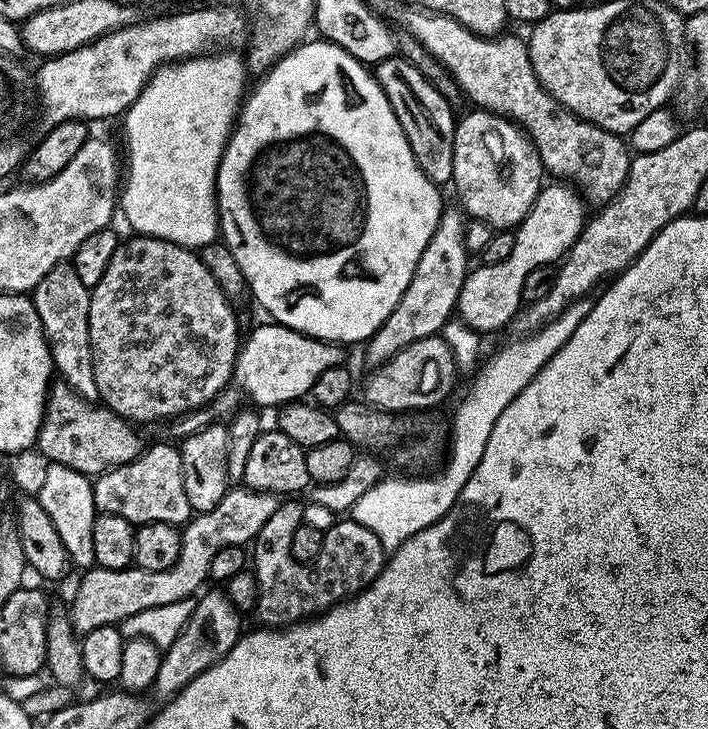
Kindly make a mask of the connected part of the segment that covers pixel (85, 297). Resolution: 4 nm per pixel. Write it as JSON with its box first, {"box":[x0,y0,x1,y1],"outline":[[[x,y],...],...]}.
{"box":[32,262,99,402],"outline":[[[66,262],[50,270],[32,291],[32,301],[43,324],[45,339],[49,342],[55,371],[80,398],[94,402],[99,399],[99,392],[93,374],[92,347],[89,344],[90,296],[91,291]]]}

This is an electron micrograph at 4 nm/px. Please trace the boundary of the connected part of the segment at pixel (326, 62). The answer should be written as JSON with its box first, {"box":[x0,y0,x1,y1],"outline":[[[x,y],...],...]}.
{"box":[216,38,441,346],"outline":[[[323,38],[309,39],[263,73],[261,80],[264,81],[257,86],[256,93],[243,101],[234,131],[224,148],[224,157],[216,170],[219,239],[223,247],[234,254],[234,262],[238,262],[248,283],[251,299],[256,299],[272,315],[269,317],[275,323],[285,324],[295,332],[305,332],[316,340],[330,340],[341,346],[356,344],[359,340],[360,343],[366,342],[384,325],[386,318],[390,318],[394,306],[398,306],[406,286],[410,284],[418,258],[433,237],[436,223],[440,221],[441,189],[426,178],[426,174],[417,166],[406,134],[375,75],[362,61],[342,50],[342,46],[334,46]]]}

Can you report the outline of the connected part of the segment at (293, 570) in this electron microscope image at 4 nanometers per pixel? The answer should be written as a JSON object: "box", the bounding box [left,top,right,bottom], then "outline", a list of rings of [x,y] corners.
{"box":[250,499,386,626],"outline":[[[299,499],[287,500],[290,501],[286,504],[277,503],[274,514],[266,518],[266,526],[258,530],[251,545],[250,560],[256,563],[254,575],[258,593],[254,612],[260,615],[264,623],[261,625],[264,626],[288,626],[303,621],[321,610],[333,607],[334,602],[361,593],[377,579],[386,563],[386,549],[378,534],[351,518],[344,518],[340,520],[344,526],[344,540],[330,540],[328,559],[317,559],[314,566],[318,574],[309,574],[311,571],[293,560],[290,554],[290,538],[303,521],[303,507],[301,501],[296,501]]]}

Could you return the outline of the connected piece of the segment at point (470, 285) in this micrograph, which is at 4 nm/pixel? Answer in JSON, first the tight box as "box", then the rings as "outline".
{"box":[462,183,586,333],"outline":[[[545,183],[536,196],[534,206],[528,211],[528,217],[515,229],[514,250],[510,258],[497,264],[481,263],[480,268],[473,267],[464,280],[462,293],[463,321],[477,333],[496,332],[504,328],[516,316],[522,305],[526,274],[541,267],[545,262],[552,262],[555,256],[563,257],[572,243],[580,237],[586,223],[584,216],[585,197],[571,183]]]}

